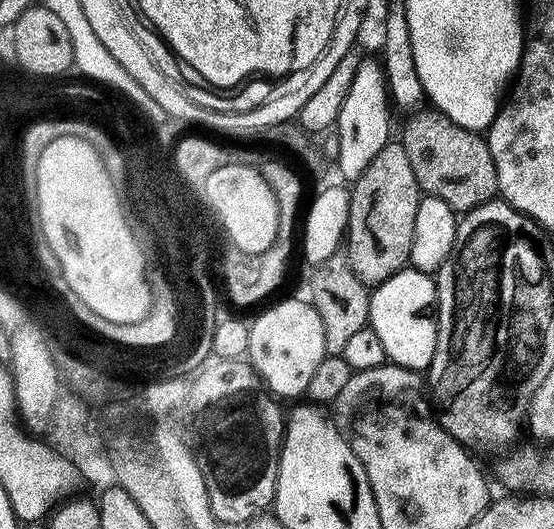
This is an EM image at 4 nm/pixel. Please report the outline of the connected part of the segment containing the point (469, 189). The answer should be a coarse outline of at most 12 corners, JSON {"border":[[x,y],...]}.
{"border":[[418,107],[399,136],[424,195],[498,195],[488,139]]}

